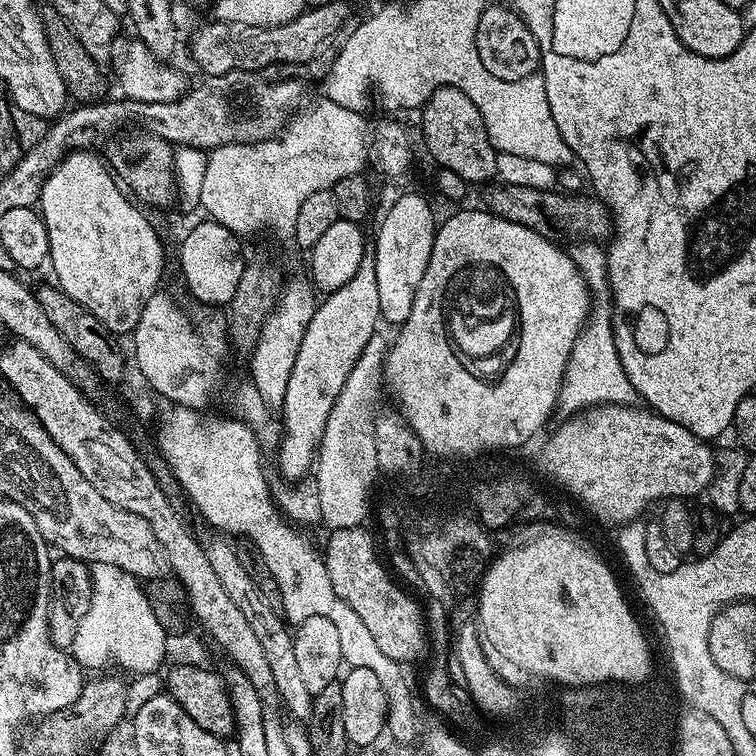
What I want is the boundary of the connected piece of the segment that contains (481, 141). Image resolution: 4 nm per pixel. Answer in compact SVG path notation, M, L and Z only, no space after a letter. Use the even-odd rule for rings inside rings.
M439 88L434 90L434 94L424 105L422 115L424 115L424 144L428 147L429 154L437 160L435 163L439 167L454 170L454 174L458 174L458 178L468 181L472 186L480 183L483 185L497 175L495 166L497 151L492 147L490 138L486 134L479 103L473 97L467 96L457 88Z

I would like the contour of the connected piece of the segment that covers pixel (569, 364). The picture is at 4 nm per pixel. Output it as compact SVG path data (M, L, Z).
M581 241L571 247L569 256L588 284L592 306L588 323L578 334L574 350L566 362L560 404L583 410L605 404L635 405L638 400L636 391L630 378L626 378L626 370L622 370L618 346L614 346L612 287L609 284L607 251L595 241Z

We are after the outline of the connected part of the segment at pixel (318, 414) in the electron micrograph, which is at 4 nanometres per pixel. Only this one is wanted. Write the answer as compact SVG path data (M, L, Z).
M368 250L350 282L327 293L317 303L314 318L310 318L310 326L306 326L306 334L302 334L302 346L298 346L290 382L286 382L286 398L282 405L283 435L274 456L280 463L282 475L300 480L313 471L326 420L334 410L350 370L354 370L354 362L358 362L358 354L362 354L366 342L370 342L370 334L376 332L376 325L381 320L376 253Z

